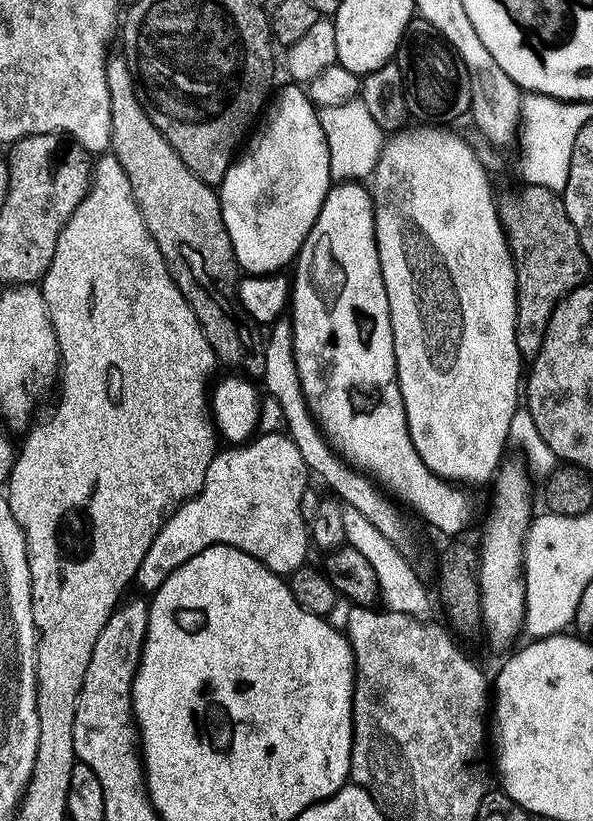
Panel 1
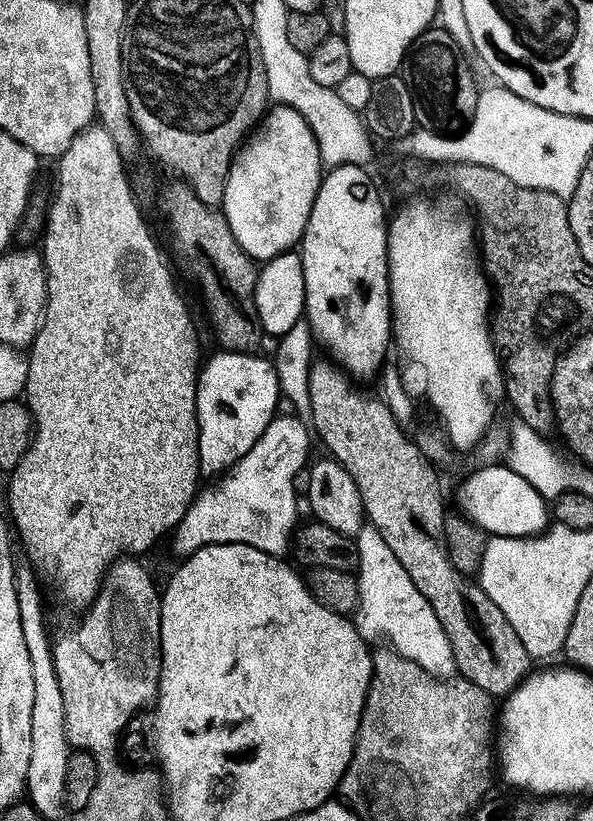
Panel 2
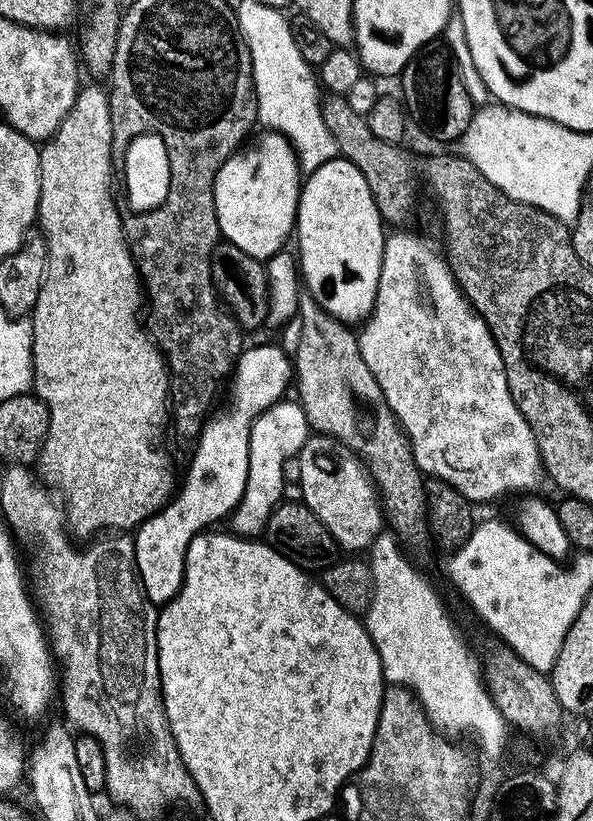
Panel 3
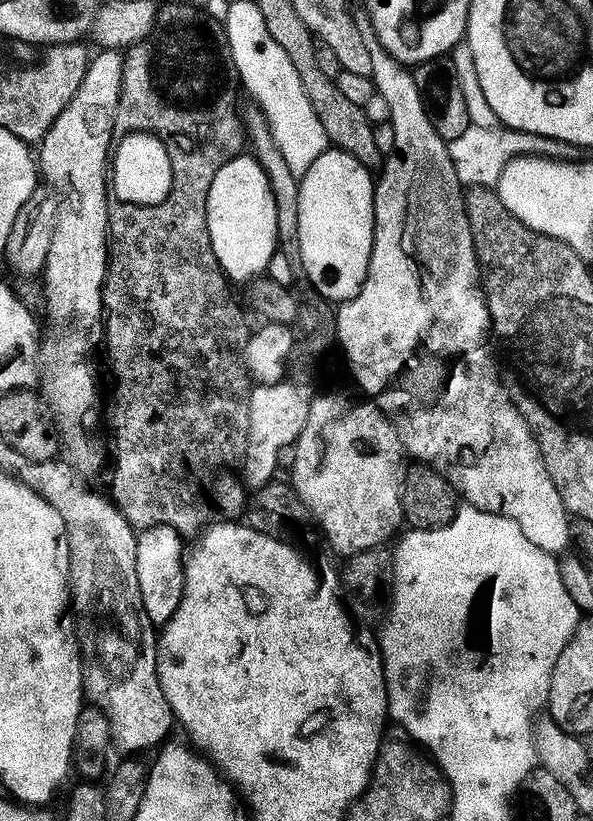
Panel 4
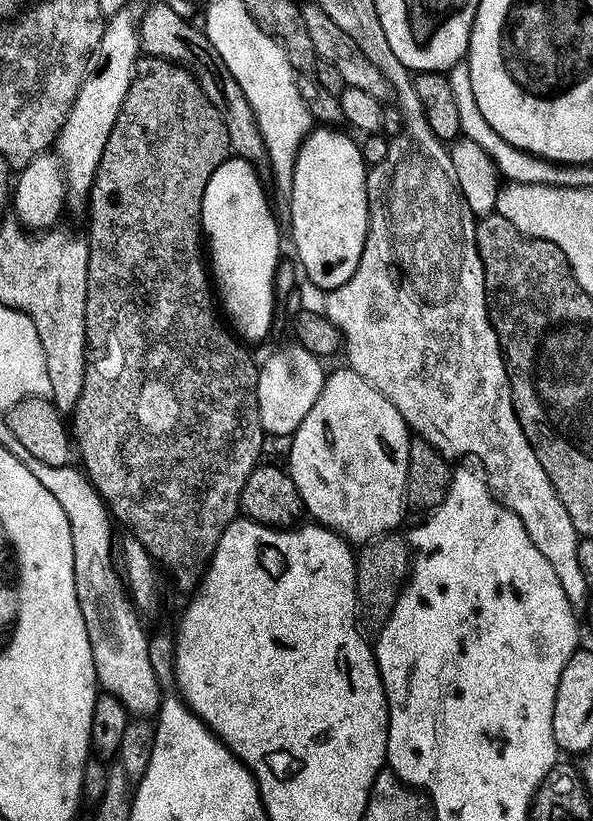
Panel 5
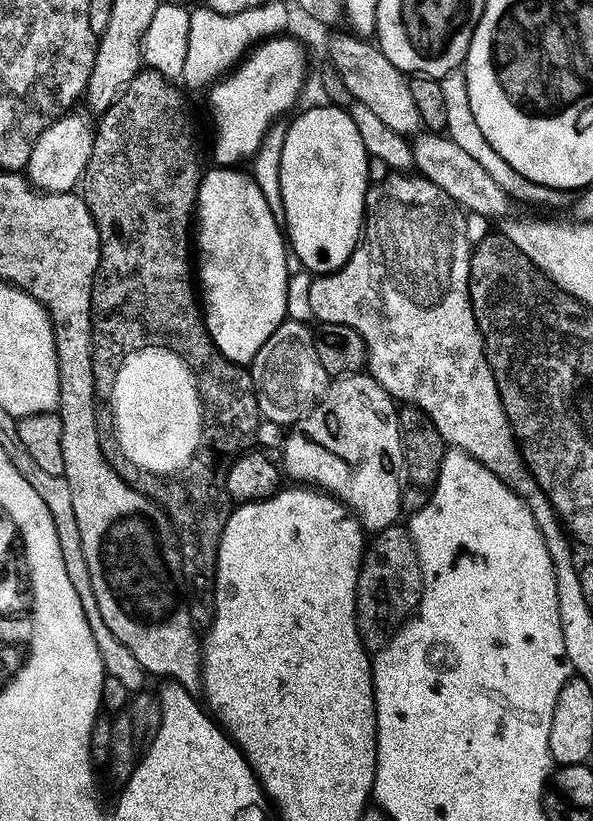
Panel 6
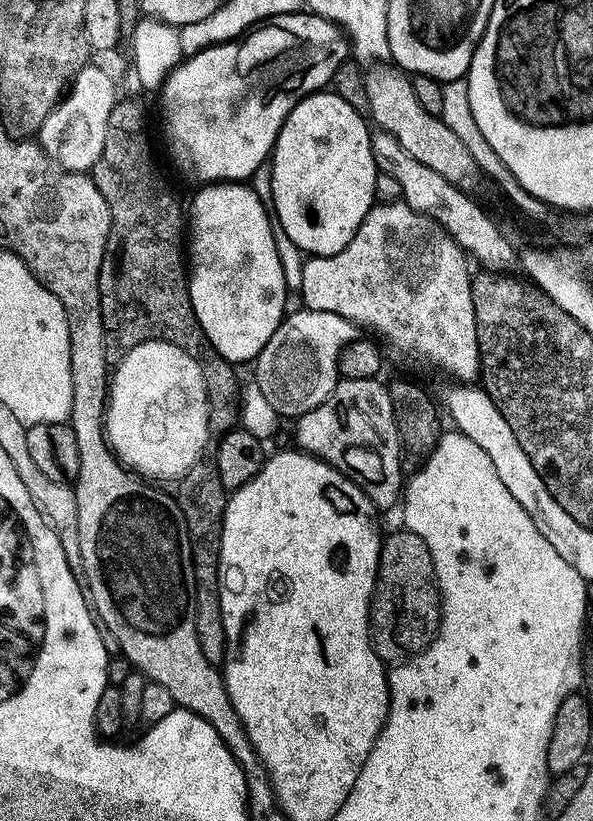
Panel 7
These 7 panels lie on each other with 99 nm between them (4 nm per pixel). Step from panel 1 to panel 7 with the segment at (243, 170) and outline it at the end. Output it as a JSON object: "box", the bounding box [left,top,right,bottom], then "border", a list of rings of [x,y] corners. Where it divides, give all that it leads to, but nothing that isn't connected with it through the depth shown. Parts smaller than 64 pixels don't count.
{"box":[188,183,290,366],"border":[[[205,183],[192,200],[192,212],[190,208],[190,232],[192,228],[192,244],[190,240],[190,271],[188,272],[188,293],[190,294],[190,302],[194,314],[201,323],[201,328],[209,339],[214,350],[222,358],[228,360],[233,366],[240,366],[243,360],[248,362],[255,361],[257,354],[262,350],[262,346],[266,346],[266,342],[270,342],[270,334],[274,334],[274,330],[278,330],[278,326],[284,321],[286,315],[286,307],[284,303],[290,299],[290,293],[286,286],[286,278],[282,274],[282,262],[278,262],[278,246],[274,246],[274,234],[270,226],[270,214],[262,206],[262,202],[258,198],[258,194],[247,183]]]}

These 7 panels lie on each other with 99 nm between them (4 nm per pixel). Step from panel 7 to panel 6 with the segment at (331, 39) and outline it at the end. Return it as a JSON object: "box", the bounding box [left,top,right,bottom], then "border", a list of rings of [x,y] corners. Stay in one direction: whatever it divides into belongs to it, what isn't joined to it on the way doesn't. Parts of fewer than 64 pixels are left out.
{"box":[211,34,306,166],"border":[[[288,34],[257,43],[224,77],[211,85],[214,118],[214,156],[220,166],[236,166],[255,155],[269,128],[296,102],[306,78],[306,52]]]}

